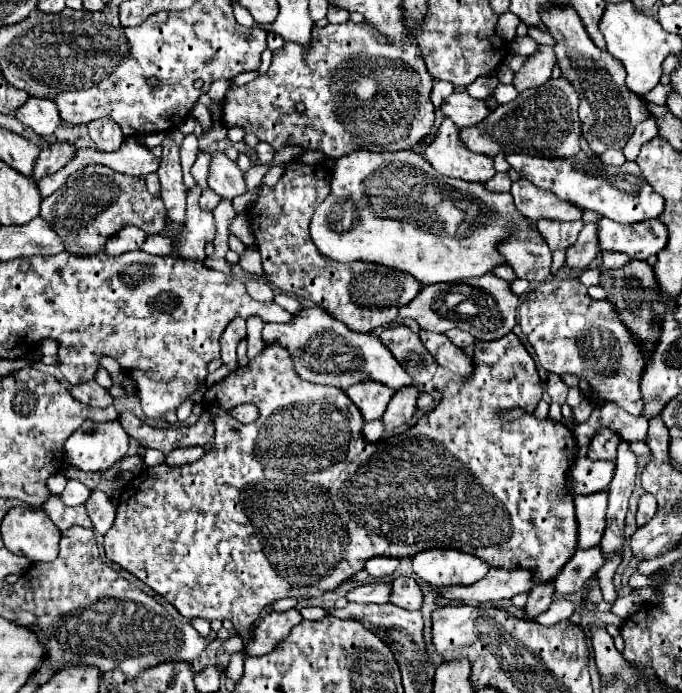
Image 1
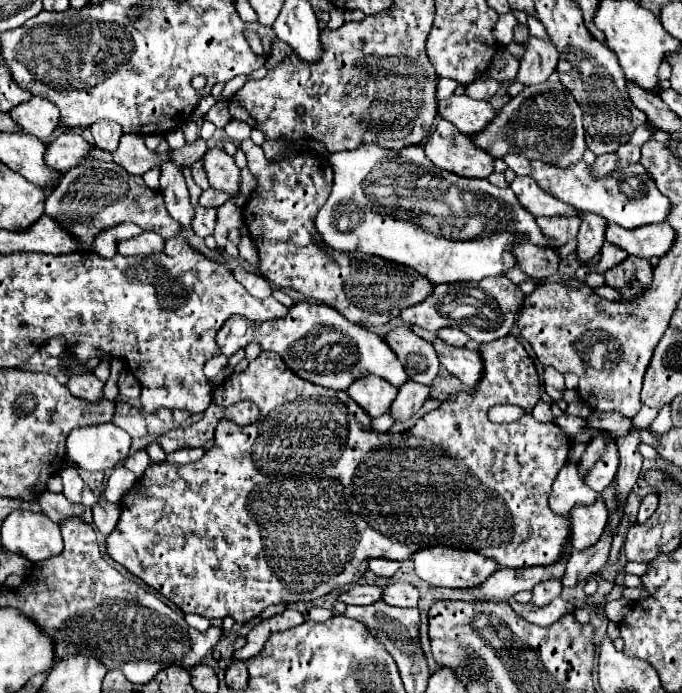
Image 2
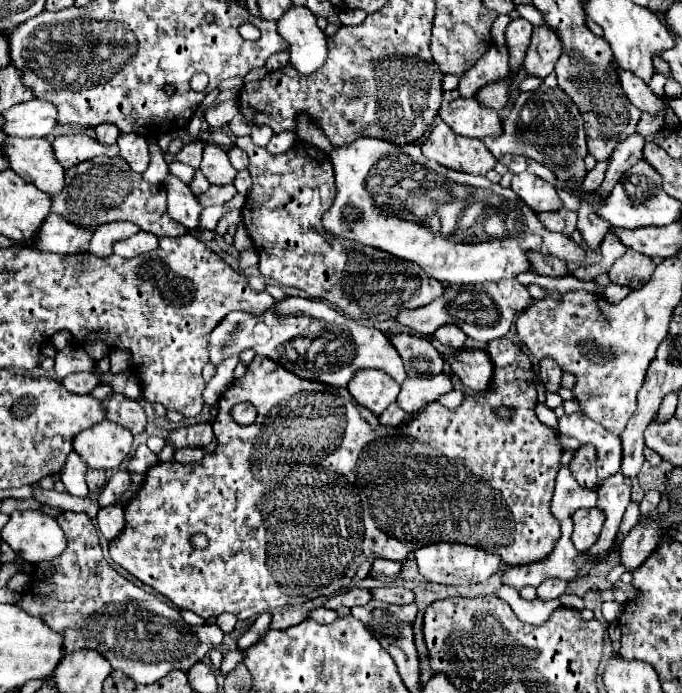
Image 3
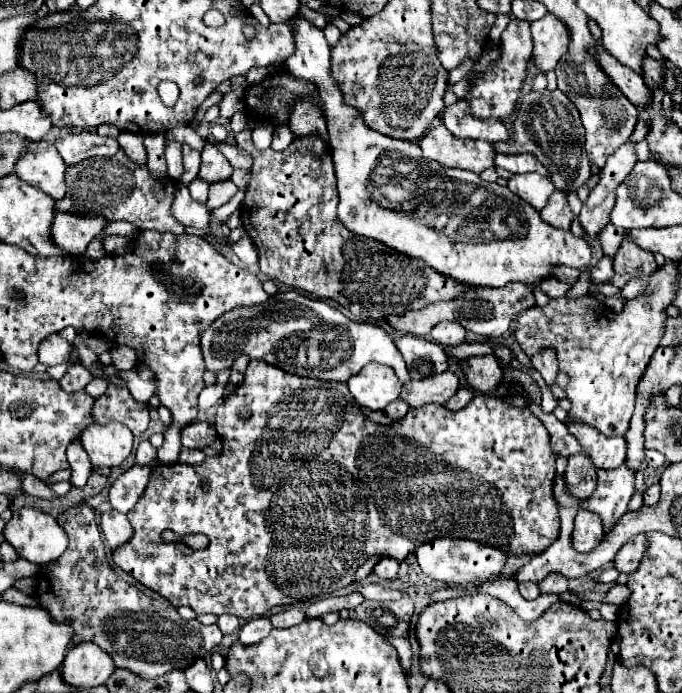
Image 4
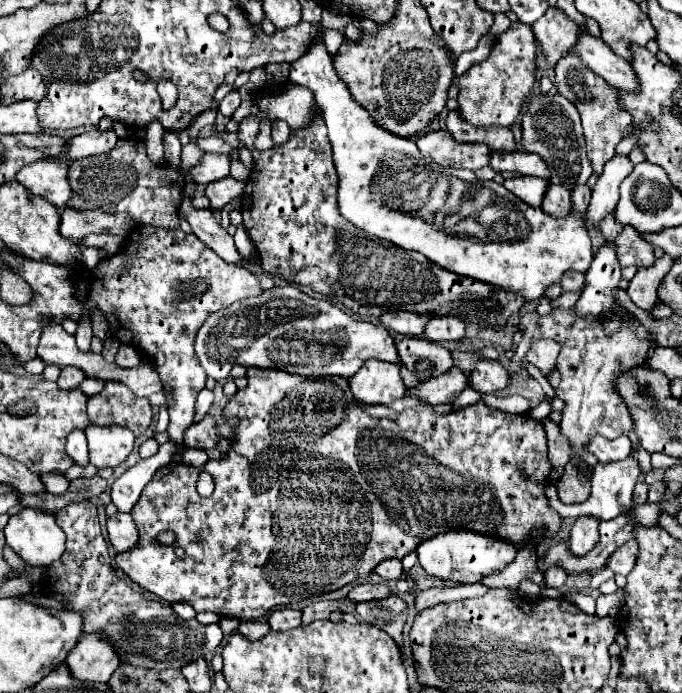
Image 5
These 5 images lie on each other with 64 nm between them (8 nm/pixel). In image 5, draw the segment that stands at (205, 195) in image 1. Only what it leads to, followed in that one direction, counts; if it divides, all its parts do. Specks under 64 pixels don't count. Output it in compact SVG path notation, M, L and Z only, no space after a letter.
M226 176L220 182L208 184L204 194L208 196L212 210L222 210L230 200L242 196L242 192L244 192L244 182L240 182L240 180L232 178L232 176Z

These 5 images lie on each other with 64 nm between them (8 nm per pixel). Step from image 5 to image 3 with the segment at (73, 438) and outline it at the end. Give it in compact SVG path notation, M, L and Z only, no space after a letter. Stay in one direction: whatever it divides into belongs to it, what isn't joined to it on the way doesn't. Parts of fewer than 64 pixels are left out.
M76 452L68 455L68 464L62 470L62 482L64 482L66 492L72 496L86 498L89 490L85 481L85 473L88 467Z

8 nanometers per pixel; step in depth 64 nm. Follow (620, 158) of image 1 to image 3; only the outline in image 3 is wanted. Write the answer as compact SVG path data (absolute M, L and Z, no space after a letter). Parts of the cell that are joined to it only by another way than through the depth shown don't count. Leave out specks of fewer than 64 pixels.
M598 162L596 168L588 172L588 176L586 176L586 180L584 180L584 186L582 186L580 194L584 196L584 194L588 194L590 190L596 190L596 188L602 184L602 180L604 180L604 172L606 172L606 162Z

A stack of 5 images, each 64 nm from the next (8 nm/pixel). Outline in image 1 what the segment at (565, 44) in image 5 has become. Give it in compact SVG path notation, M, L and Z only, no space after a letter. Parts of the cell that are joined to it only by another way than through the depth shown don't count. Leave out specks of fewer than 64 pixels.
M540 44L534 54L526 56L524 66L514 74L514 82L512 84L518 88L518 92L522 92L526 88L540 86L540 84L544 84L550 78L554 66L556 66L554 48Z

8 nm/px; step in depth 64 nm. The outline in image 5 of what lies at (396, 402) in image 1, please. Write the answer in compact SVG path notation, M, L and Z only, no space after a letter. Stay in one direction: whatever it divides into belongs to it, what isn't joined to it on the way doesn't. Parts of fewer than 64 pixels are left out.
M454 366L448 372L444 372L442 376L426 380L408 392L416 394L424 402L440 404L440 402L454 402L466 386L468 386L468 374Z

